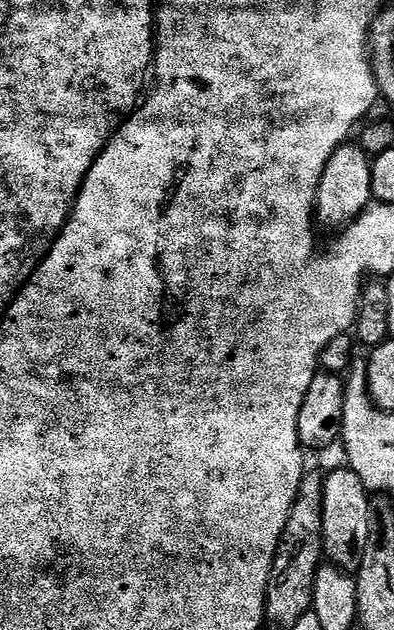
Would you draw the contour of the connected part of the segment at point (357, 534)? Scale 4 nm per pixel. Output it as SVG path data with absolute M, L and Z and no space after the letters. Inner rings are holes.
M349 468L334 470L324 478L324 528L322 548L329 565L356 572L362 563L364 548L368 548L368 512L372 494L364 480Z

